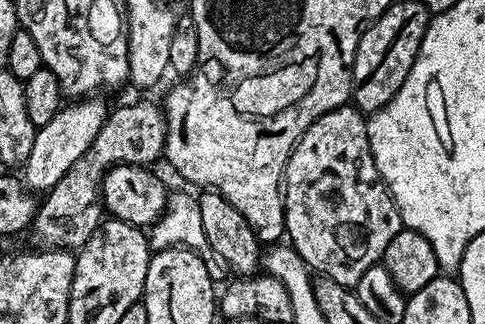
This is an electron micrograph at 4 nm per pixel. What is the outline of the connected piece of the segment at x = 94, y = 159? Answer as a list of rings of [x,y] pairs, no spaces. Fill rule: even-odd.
[[[140,101],[130,105],[124,105],[118,109],[113,108],[103,127],[99,129],[93,143],[83,153],[81,159],[74,163],[70,170],[58,181],[54,183],[52,189],[43,194],[42,200],[36,206],[36,214],[32,216],[30,234],[32,233],[33,246],[41,249],[66,249],[69,251],[79,251],[94,235],[94,231],[99,227],[102,220],[101,204],[101,184],[105,174],[115,165],[152,165],[157,158],[163,156],[165,135],[167,133],[167,120],[163,110],[150,101]]]

